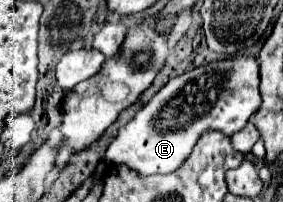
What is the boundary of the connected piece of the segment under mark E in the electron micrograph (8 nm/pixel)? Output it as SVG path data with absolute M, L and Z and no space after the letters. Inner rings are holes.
M236 54L194 68L172 78L124 128L118 130L118 136L104 154L104 162L126 164L138 170L140 176L174 172L188 158L196 138L204 130L220 130L230 136L246 126L250 116L260 108L260 102L260 66L254 56Z

